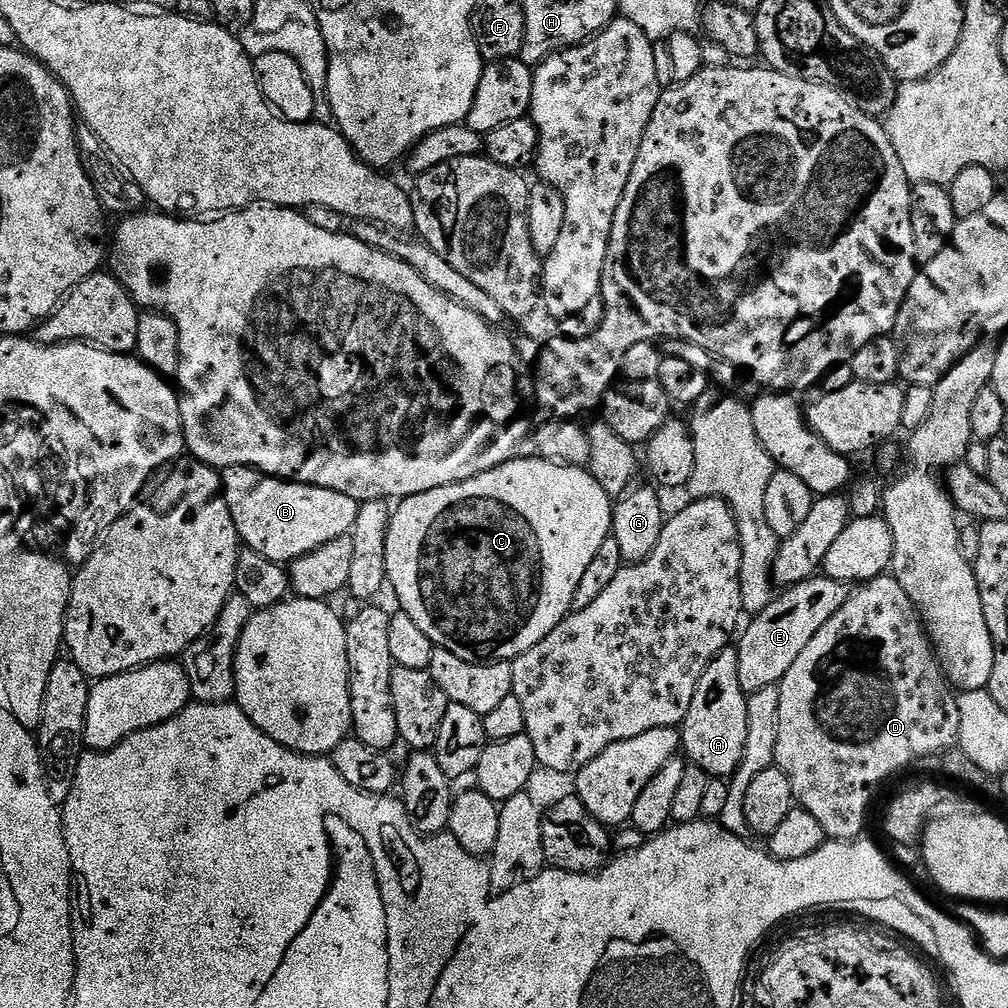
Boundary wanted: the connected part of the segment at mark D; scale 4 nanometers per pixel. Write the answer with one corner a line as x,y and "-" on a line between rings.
895,578
881,579
875,586
869,588
872,589
869,590
864,604
849,602
846,606
842,606
842,610
838,610
838,614
834,614
834,618
830,618
830,622
826,622
826,626
822,626
822,630
818,630
814,638
810,638
810,646
806,646
806,650
798,654
794,666
786,670
778,685
780,697
775,767
789,776
793,801
799,807
810,810
810,814
814,814
814,819
822,825
825,837
829,840
854,840
863,837
864,823
868,820
868,807
872,804
872,787
890,779
895,772
902,771
907,764
912,764
915,760
923,761
940,752
951,751
958,742
959,697
945,678
939,660
935,658
931,641
924,631
923,620
917,614
916,607

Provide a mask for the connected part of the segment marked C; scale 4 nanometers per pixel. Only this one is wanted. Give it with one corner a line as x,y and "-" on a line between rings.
531,458
508,460
494,470
486,470
469,480
463,480
450,486
442,486
434,490
426,490
417,496
408,496
395,505
391,513
388,533
386,534
386,572
387,583
396,591
399,607
414,623
432,640
438,648
450,650
450,654
458,654
466,662
486,664
497,660
513,661
526,650
538,646
554,626
558,626
573,611
574,594
578,591
578,582
582,582
582,574
590,567
594,554
602,547
602,542
612,535
613,497
598,486
587,467
575,468
572,464
555,464
549,460

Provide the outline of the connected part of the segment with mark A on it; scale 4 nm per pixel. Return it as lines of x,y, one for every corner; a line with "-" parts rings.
732,646
726,647
718,654
718,658
714,658
714,662
710,662
710,666
706,666
706,674
702,674
698,682
698,690
694,690
694,702
690,702
690,710
686,710
686,718
679,729
683,755
695,767
702,769
709,778
731,778
746,754
748,698
749,693
744,692
738,682
736,649

